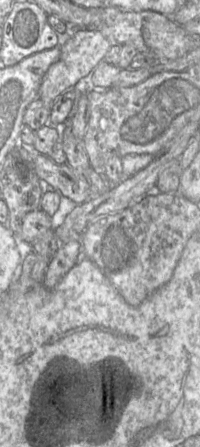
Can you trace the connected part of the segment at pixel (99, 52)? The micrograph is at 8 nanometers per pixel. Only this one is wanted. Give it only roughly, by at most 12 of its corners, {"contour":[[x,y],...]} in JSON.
{"contour":[[77,29],[60,45],[39,99],[53,101],[86,81],[112,44]]}

